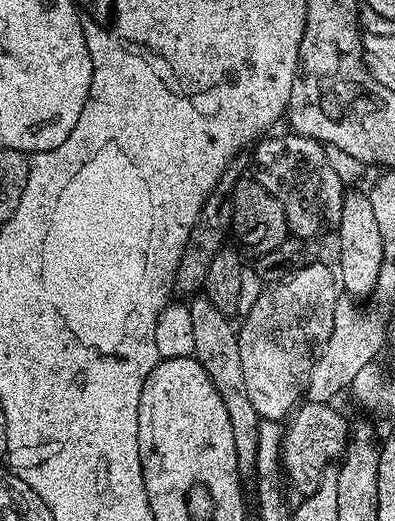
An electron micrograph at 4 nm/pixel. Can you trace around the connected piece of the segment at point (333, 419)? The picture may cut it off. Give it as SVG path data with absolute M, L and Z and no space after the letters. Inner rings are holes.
M309 402L295 408L282 434L282 472L285 480L298 495L316 491L318 480L333 459L345 453L352 425L334 410L333 404ZM303 408L303 409L302 409ZM290 424L290 425L289 425Z

